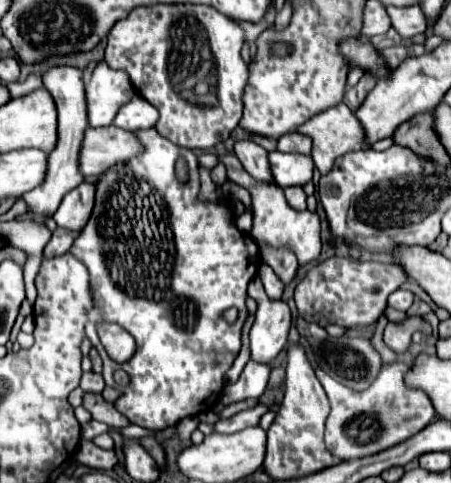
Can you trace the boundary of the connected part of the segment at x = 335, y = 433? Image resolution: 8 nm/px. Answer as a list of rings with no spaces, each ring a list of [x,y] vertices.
[[[408,362],[382,366],[376,382],[372,382],[372,386],[362,392],[340,386],[326,372],[316,370],[316,376],[330,400],[330,416],[326,420],[326,448],[334,456],[342,460],[372,456],[412,438],[416,432],[424,430],[430,424],[430,420],[434,418],[434,406],[424,392],[410,390],[404,384],[408,368]]]

